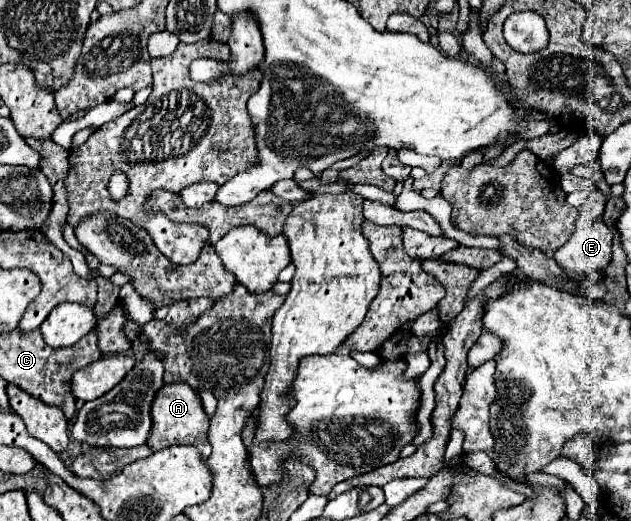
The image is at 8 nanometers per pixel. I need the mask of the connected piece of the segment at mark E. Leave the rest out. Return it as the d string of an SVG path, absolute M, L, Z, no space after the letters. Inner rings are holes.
M594 191L588 195L588 199L582 203L580 207L580 217L576 221L576 229L570 237L570 241L566 241L556 253L554 259L556 263L568 271L568 273L586 273L590 269L606 269L608 263L612 261L612 231L606 227L602 215L604 215L604 205L606 205L606 195L602 195L600 191Z

